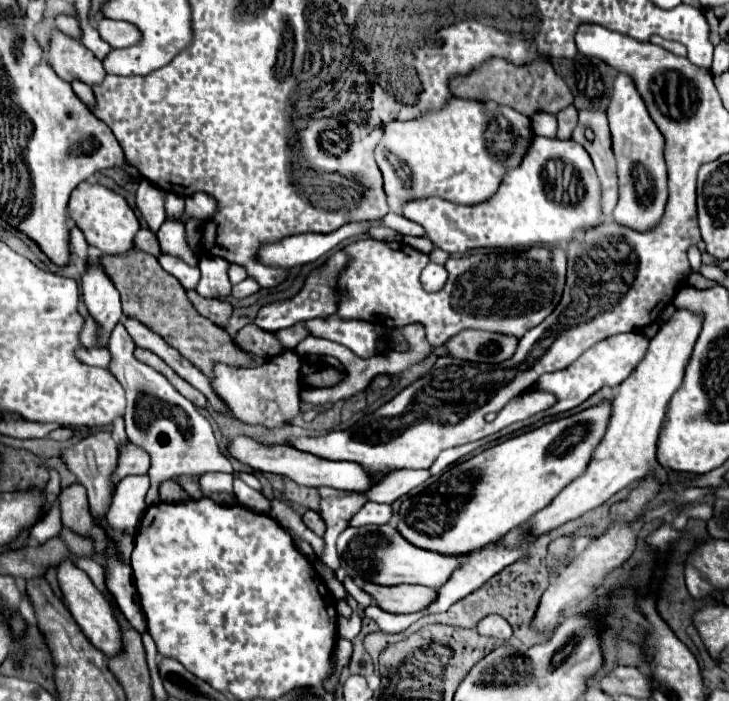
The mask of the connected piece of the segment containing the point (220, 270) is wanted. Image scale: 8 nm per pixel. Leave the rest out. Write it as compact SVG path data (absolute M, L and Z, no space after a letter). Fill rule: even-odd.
M202 257L198 267L202 271L200 283L196 291L202 297L212 297L212 299L226 299L232 291L232 283L228 279L228 261L220 257Z

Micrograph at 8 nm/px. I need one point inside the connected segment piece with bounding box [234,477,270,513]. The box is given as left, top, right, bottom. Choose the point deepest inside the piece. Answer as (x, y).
(251, 499)

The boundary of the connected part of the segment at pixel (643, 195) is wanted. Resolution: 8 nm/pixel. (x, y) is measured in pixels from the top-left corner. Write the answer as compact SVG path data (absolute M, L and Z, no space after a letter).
M626 73L616 75L606 115L612 133L612 151L616 153L616 175L620 181L620 197L614 207L614 221L646 231L660 221L668 197L664 137L648 115L644 99L640 97L632 77Z

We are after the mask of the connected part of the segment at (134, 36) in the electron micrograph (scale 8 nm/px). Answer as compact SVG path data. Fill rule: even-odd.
M102 19L98 23L98 33L104 41L108 41L108 45L112 49L120 49L120 47L132 47L140 41L140 31L126 23L126 21L112 21L112 19Z

